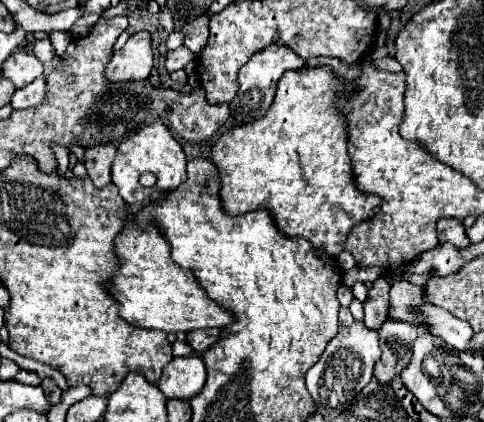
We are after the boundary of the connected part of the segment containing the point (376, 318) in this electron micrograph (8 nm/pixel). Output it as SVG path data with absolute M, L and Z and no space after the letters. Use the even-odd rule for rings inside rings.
M379 276L373 282L373 288L369 290L367 300L363 302L363 308L365 308L363 324L367 328L377 330L389 318L389 288L391 284L385 280L385 276Z

